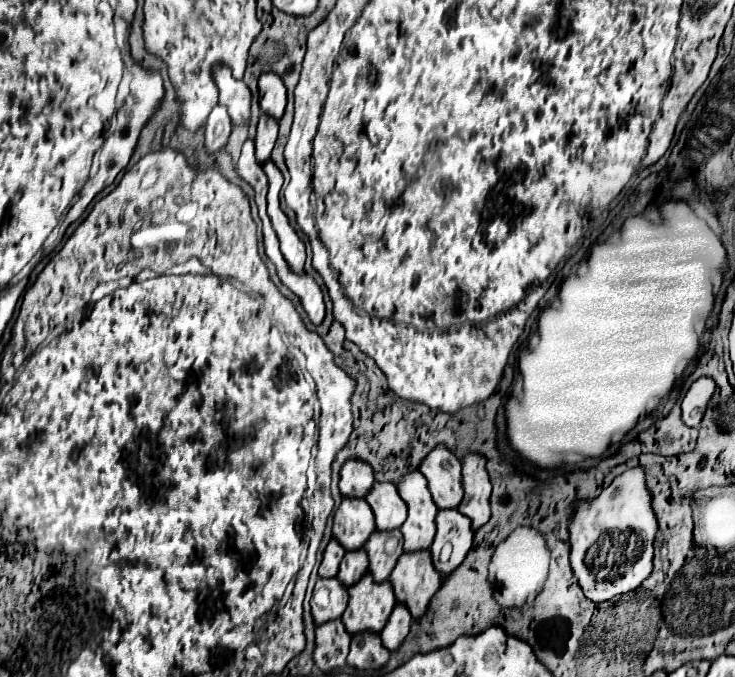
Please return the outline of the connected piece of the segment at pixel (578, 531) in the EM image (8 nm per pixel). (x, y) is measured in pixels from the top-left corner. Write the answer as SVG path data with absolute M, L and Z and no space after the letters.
M643 467L619 475L597 499L579 501L571 523L571 567L585 597L601 603L635 591L651 575L655 535L657 519L651 509Z

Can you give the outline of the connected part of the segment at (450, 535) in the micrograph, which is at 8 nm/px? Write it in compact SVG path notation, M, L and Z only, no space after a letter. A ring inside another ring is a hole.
M445 509L437 513L437 535L431 545L431 559L433 559L433 567L443 577L453 573L463 563L465 555L471 549L471 543L473 543L473 529L471 529L471 521L465 519L465 515L461 515L457 509ZM445 543L451 543L453 553L449 561L443 563L439 555Z

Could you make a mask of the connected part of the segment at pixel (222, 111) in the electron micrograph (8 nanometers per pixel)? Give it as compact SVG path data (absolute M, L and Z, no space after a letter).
M213 107L207 119L205 127L205 147L207 153L221 151L227 145L227 139L231 135L231 119L227 115L225 107Z

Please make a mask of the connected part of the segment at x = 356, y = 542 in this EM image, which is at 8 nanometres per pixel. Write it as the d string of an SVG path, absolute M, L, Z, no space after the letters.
M343 499L333 519L333 537L347 551L357 551L375 531L375 517L365 499Z

